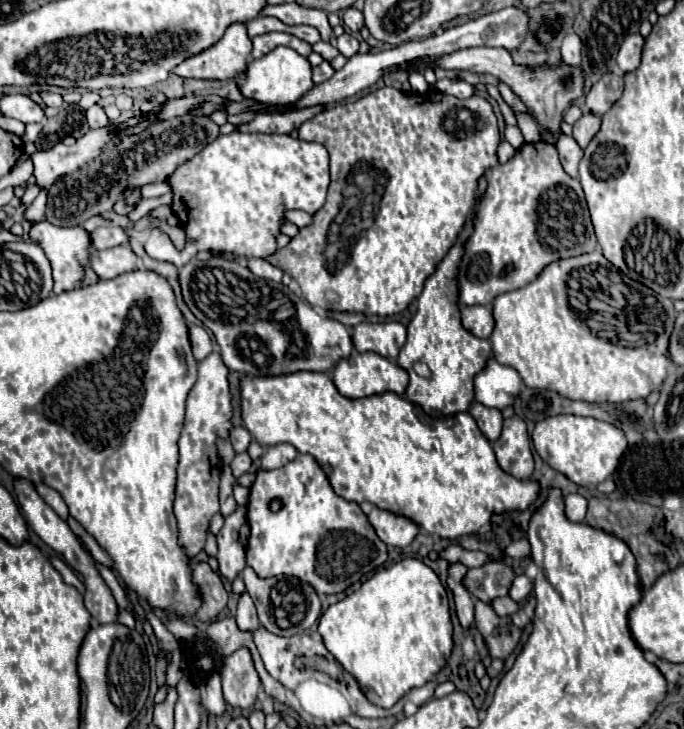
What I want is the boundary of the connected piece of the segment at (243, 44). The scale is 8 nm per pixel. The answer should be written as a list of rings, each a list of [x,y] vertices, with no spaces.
[[[238,21],[228,25],[226,33],[216,45],[188,57],[180,65],[176,65],[172,73],[194,79],[234,79],[240,71],[246,69],[250,51],[252,41],[246,33],[246,23]]]

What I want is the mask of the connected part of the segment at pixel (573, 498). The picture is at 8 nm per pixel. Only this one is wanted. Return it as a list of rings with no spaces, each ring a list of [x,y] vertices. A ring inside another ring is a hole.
[[[568,495],[566,497],[566,517],[572,521],[582,521],[586,513],[588,501],[582,495]]]

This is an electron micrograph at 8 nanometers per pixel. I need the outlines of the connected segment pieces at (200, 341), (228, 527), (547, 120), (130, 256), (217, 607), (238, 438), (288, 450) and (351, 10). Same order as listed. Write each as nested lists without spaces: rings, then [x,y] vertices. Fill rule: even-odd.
[[[188,323],[188,335],[190,335],[192,353],[194,353],[196,361],[200,361],[200,357],[206,357],[212,351],[212,341],[202,327],[198,327],[194,323]]]
[[[246,506],[238,508],[226,517],[224,527],[216,535],[218,539],[218,563],[220,563],[220,575],[228,581],[234,581],[234,577],[246,567],[246,553],[240,543],[238,529],[246,523]]]
[[[470,47],[470,49],[458,49],[452,53],[444,53],[438,55],[434,59],[430,57],[422,57],[418,61],[414,61],[410,67],[410,71],[424,71],[428,67],[440,67],[440,69],[454,69],[454,71],[470,71],[470,73],[490,73],[494,77],[498,77],[502,83],[510,85],[510,89],[524,101],[524,105],[528,107],[528,111],[532,111],[536,115],[536,119],[540,121],[540,125],[544,129],[550,129],[552,133],[558,135],[560,123],[562,123],[562,113],[570,107],[570,103],[574,103],[580,95],[582,95],[582,71],[580,67],[540,67],[536,71],[528,71],[520,65],[514,65],[510,53],[506,49],[492,49],[492,47]]]
[[[118,245],[92,253],[92,269],[100,279],[114,279],[118,275],[138,269],[138,257],[130,245]]]
[[[200,561],[192,565],[192,577],[194,577],[194,583],[200,587],[200,593],[204,599],[202,607],[196,611],[196,619],[198,621],[216,619],[228,601],[228,591],[224,589],[220,575],[212,571],[208,563]]]
[[[232,427],[230,429],[230,443],[232,443],[236,453],[244,453],[250,445],[250,439],[252,439],[252,435],[244,427]]]
[[[288,443],[272,445],[272,447],[268,447],[266,453],[264,453],[262,463],[260,463],[260,469],[262,469],[262,471],[278,469],[278,467],[286,465],[288,461],[292,461],[296,455],[298,455],[298,451],[296,451],[292,445],[288,445]]]
[[[348,7],[342,13],[342,23],[350,33],[356,33],[356,31],[360,31],[364,27],[364,15],[356,7]]]

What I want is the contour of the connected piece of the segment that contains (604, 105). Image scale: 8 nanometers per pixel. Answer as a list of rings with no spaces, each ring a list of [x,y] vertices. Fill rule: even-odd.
[[[608,73],[604,77],[600,77],[600,81],[596,81],[590,91],[586,93],[586,107],[590,113],[594,113],[596,117],[602,117],[618,99],[622,93],[624,81],[622,77]]]

